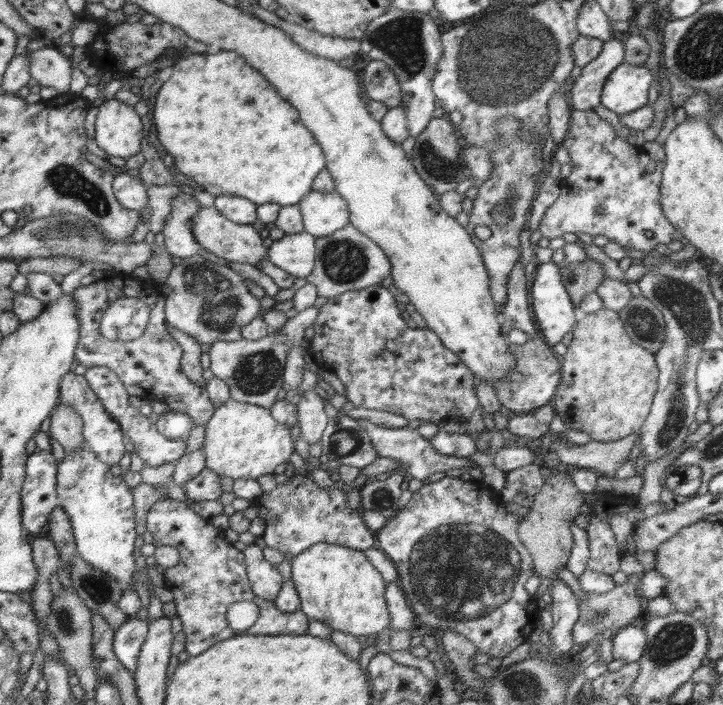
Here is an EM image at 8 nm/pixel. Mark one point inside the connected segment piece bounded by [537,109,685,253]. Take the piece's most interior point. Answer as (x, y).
(609, 173)

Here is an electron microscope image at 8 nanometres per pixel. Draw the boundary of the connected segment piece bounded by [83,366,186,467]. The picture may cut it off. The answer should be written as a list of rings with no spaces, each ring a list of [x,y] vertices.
[[[105,366],[87,367],[83,377],[88,381],[90,388],[102,402],[108,414],[112,415],[112,418],[120,425],[122,432],[132,440],[133,446],[137,448],[136,452],[144,464],[155,467],[164,463],[174,463],[185,453],[186,441],[174,440],[160,434],[154,422],[150,422],[150,419],[142,415],[138,408],[130,406],[129,395],[124,388],[124,383],[110,368]]]

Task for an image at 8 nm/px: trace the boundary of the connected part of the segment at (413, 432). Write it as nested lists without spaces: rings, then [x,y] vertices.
[[[358,420],[358,424],[366,430],[370,439],[372,439],[372,446],[378,451],[378,456],[388,457],[398,461],[398,468],[396,472],[402,474],[409,474],[412,478],[418,480],[426,480],[428,476],[432,476],[435,472],[446,472],[454,468],[464,468],[466,466],[474,467],[466,458],[458,458],[457,456],[447,456],[440,454],[432,446],[431,442],[422,437],[416,429],[404,428],[386,428],[385,426],[378,426],[369,420]]]

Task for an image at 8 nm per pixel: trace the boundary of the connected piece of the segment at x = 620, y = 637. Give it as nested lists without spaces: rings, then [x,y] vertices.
[[[642,623],[628,625],[618,630],[614,633],[612,639],[614,659],[621,660],[624,664],[637,662],[647,646]]]

